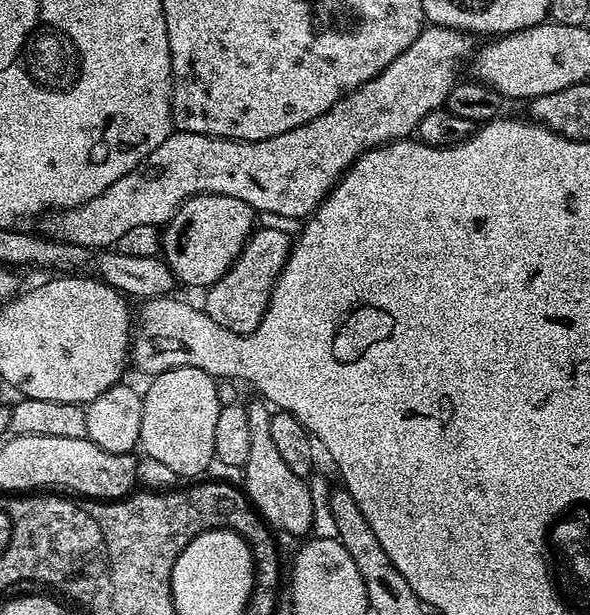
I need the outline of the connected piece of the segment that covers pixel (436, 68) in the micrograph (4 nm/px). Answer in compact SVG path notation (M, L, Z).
M426 26L421 29L419 38L391 62L375 78L371 78L363 86L349 92L331 110L319 114L319 118L311 118L311 122L303 122L303 126L295 126L295 130L287 130L287 134L275 134L275 138L266 140L224 140L218 136L207 134L191 134L190 132L170 131L169 136L135 170L123 174L119 182L112 184L107 190L95 194L87 202L74 208L61 211L53 210L40 217L40 235L56 238L74 244L87 246L94 250L109 250L116 245L127 230L135 226L164 226L175 215L177 209L193 196L207 194L223 194L231 198L239 198L239 202L247 202L254 213L270 212L283 214L292 218L308 218L313 211L329 197L329 191L340 184L342 175L349 167L372 148L378 148L392 140L403 140L416 133L419 122L431 114L431 110L444 105L447 94L458 83L457 71L461 63L472 57L475 52L474 37L467 32L456 32L453 28Z

